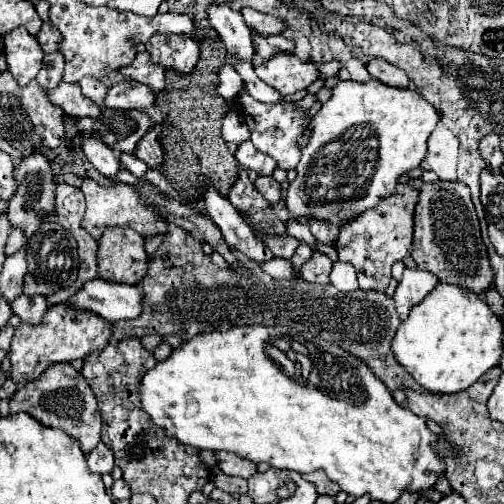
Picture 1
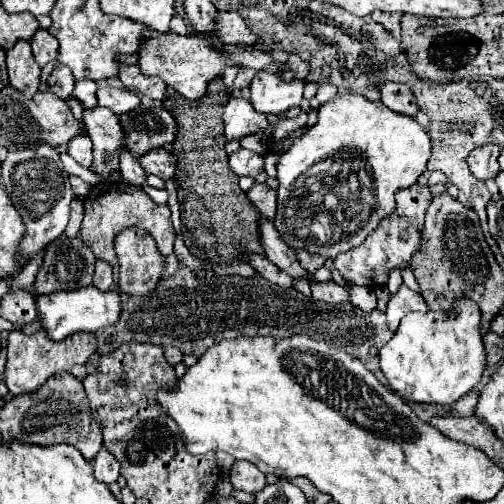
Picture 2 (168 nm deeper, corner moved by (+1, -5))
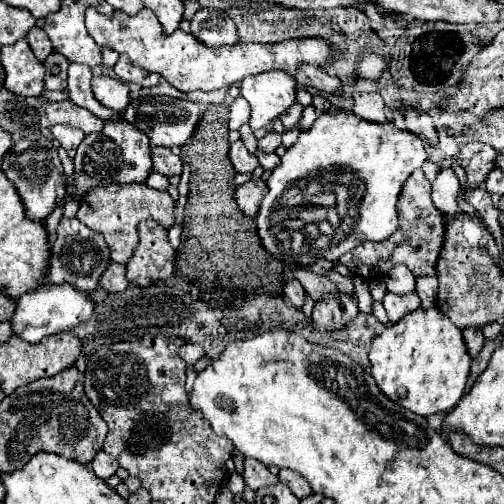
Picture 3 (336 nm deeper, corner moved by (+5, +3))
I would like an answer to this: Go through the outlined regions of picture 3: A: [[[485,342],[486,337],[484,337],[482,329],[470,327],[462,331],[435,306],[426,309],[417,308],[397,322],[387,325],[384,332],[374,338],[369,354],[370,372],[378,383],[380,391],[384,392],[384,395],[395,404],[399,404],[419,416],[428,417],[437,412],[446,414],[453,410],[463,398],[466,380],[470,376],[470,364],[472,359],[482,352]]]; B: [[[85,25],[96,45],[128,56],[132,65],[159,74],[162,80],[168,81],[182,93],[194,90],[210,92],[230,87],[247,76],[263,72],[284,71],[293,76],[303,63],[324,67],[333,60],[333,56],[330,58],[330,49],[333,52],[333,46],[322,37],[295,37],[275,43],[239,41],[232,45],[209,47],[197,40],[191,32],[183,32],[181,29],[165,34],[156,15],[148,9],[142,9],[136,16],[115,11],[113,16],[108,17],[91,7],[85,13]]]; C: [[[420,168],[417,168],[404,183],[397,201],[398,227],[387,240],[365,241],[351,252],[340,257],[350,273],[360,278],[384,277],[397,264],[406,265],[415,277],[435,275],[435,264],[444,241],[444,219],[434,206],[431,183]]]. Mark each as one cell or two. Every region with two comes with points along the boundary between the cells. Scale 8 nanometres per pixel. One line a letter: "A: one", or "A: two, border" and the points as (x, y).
A: two, border (463, 331), (461, 333), (463, 341), (467, 347), (467, 353), (472, 358)
B: one
C: one

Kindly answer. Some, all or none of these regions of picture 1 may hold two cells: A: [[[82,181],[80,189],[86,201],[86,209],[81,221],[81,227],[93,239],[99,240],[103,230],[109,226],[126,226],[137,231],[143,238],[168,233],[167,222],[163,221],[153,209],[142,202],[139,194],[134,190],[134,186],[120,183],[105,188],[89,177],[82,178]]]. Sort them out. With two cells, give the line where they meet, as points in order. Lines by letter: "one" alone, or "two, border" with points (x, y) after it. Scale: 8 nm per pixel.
A: one

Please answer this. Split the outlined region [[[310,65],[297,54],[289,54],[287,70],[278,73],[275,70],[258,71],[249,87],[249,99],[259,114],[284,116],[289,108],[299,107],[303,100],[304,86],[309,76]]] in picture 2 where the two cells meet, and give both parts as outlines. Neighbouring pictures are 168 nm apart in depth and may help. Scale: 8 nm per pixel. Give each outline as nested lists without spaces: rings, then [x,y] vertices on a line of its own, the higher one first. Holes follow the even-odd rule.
[[[289,54],[289,58],[287,60],[287,70],[279,73],[279,75],[284,81],[302,80],[306,82],[309,72],[309,64],[300,59],[300,56],[297,54]]]
[[[275,70],[257,73],[249,87],[249,99],[256,112],[280,117],[289,108],[300,106],[305,81],[284,81]]]

